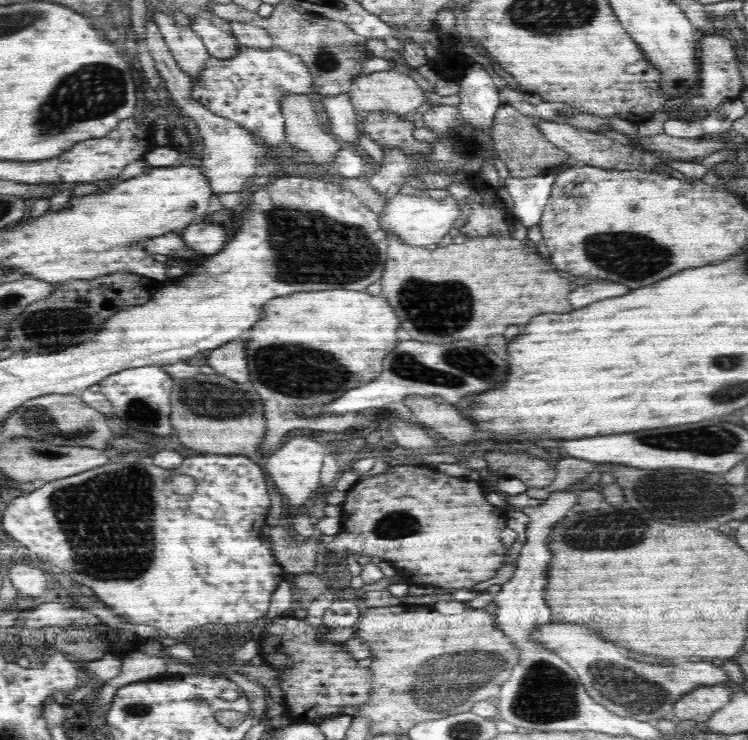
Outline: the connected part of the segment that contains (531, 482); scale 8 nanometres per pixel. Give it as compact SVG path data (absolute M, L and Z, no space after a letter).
M488 452L484 454L488 463L488 472L496 477L518 477L526 488L547 487L555 477L555 469L547 460L526 454L510 454L510 452Z

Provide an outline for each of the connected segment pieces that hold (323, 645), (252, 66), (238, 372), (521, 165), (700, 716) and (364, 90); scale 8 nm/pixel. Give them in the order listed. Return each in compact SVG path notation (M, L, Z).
M302 615L297 616L279 616L274 618L270 624L264 629L260 640L258 640L258 654L263 664L274 667L279 670L279 688L283 691L284 704L286 713L298 723L308 724L319 720L320 722L339 717L340 715L348 715L347 708L352 708L358 712L360 706L370 702L372 696L372 673L366 667L359 667L357 658L346 652L341 645L343 642L320 641L323 634L331 631L329 626L312 625Z
M240 46L234 58L208 58L204 72L192 80L192 95L212 113L230 119L261 138L268 148L286 141L280 99L288 93L306 95L313 88L308 67L299 56L272 46L269 50Z
M240 339L212 349L207 361L210 368L240 384L248 382L250 374L246 364L245 342L246 339Z
M503 104L494 116L494 126L490 136L494 141L497 154L506 163L509 176L526 178L552 171L564 163L569 153L552 144L536 127L536 118L522 114L510 104Z
M725 685L701 686L700 689L680 698L670 716L682 720L706 722L711 714L721 710L732 696L732 689Z
M393 67L386 71L372 72L353 78L350 83L350 100L358 112L365 114L370 111L392 111L398 115L419 118L423 110L428 107L424 90L409 75L396 71Z

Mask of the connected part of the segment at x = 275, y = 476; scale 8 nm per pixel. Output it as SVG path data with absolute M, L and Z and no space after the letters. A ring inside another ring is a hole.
M298 436L298 438L292 438L290 442L282 444L276 450L276 454L272 453L268 456L270 456L270 458L266 458L268 462L263 460L265 470L275 482L284 501L288 502L290 506L300 508L319 486L321 469L326 459L325 448L312 440L306 440L306 436Z

